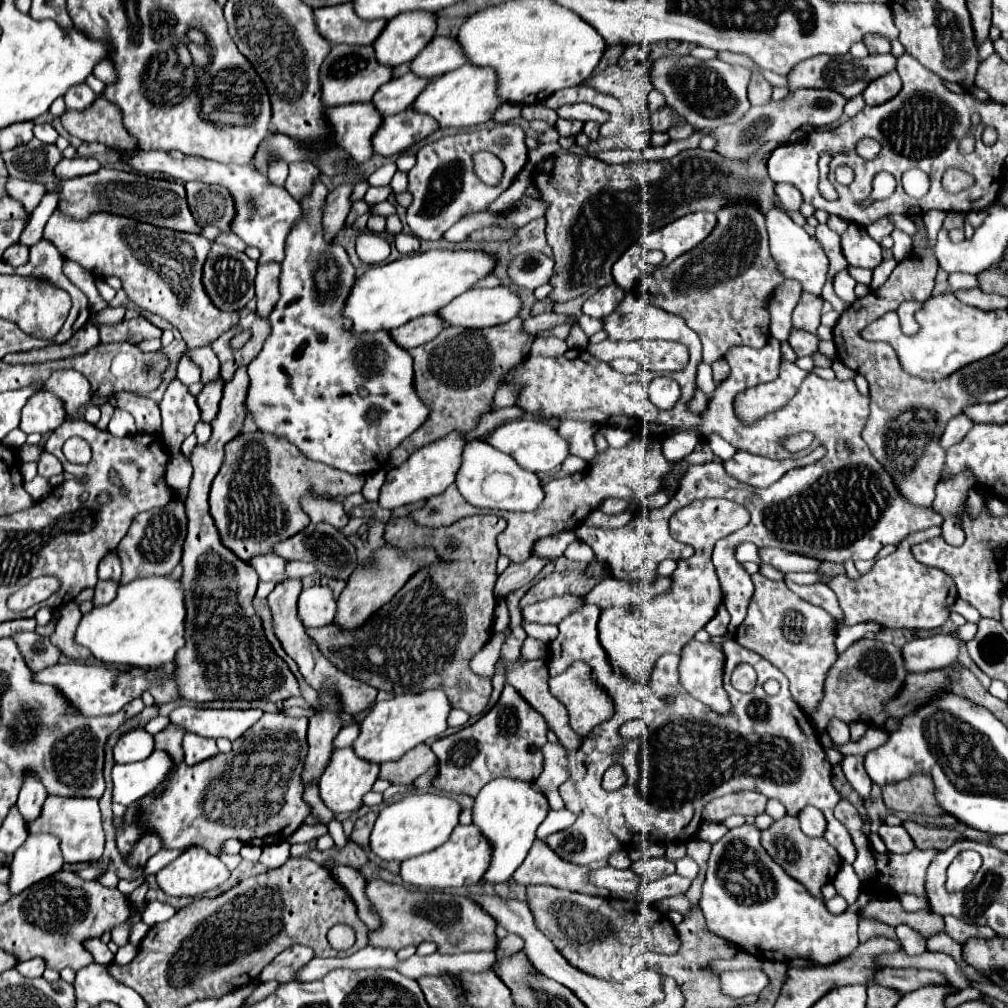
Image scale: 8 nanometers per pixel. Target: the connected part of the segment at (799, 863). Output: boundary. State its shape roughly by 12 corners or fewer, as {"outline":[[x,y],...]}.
{"outline":[[797,817],[761,833],[761,845],[805,889],[821,887],[841,867],[827,841],[811,839]]}

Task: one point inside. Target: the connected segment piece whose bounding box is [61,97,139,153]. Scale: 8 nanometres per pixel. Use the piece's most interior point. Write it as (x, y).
(103, 123)

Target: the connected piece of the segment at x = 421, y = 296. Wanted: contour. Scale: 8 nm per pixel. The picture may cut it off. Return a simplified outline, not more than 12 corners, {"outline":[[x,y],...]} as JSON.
{"outline":[[429,249],[371,267],[355,333],[437,313],[491,275],[483,251]]}

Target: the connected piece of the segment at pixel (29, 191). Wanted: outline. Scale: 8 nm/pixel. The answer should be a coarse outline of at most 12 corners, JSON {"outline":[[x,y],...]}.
{"outline":[[9,177],[7,191],[33,211],[47,193],[41,183]]}

